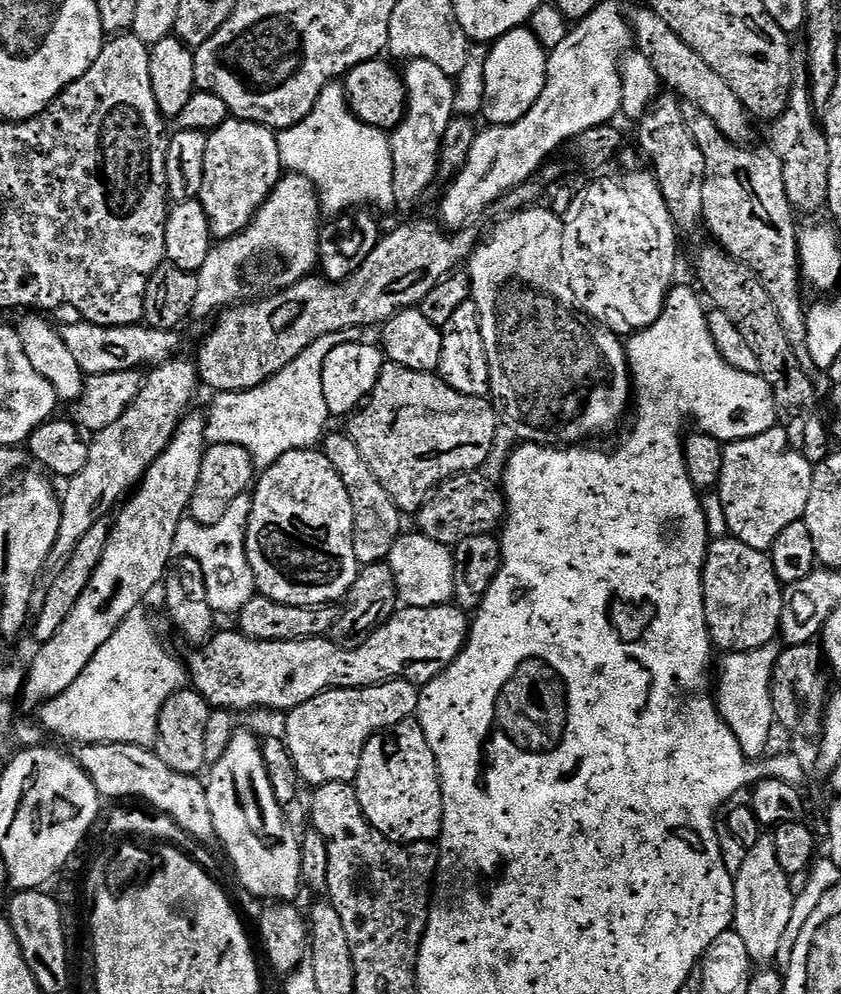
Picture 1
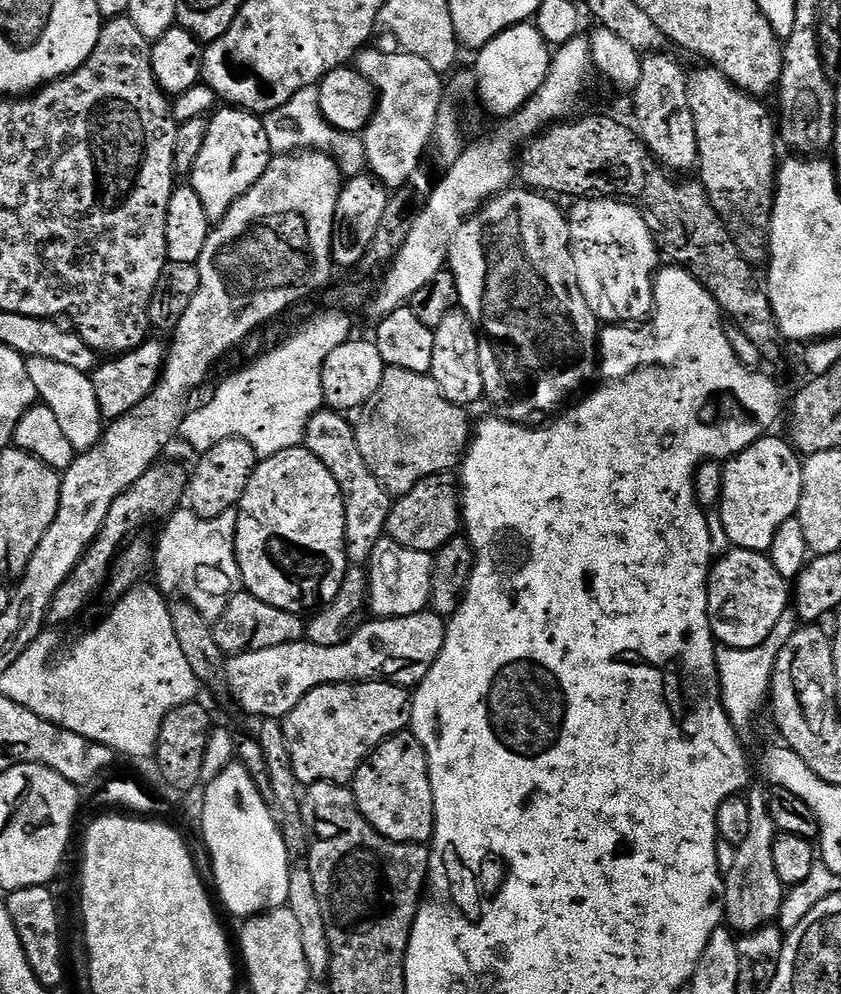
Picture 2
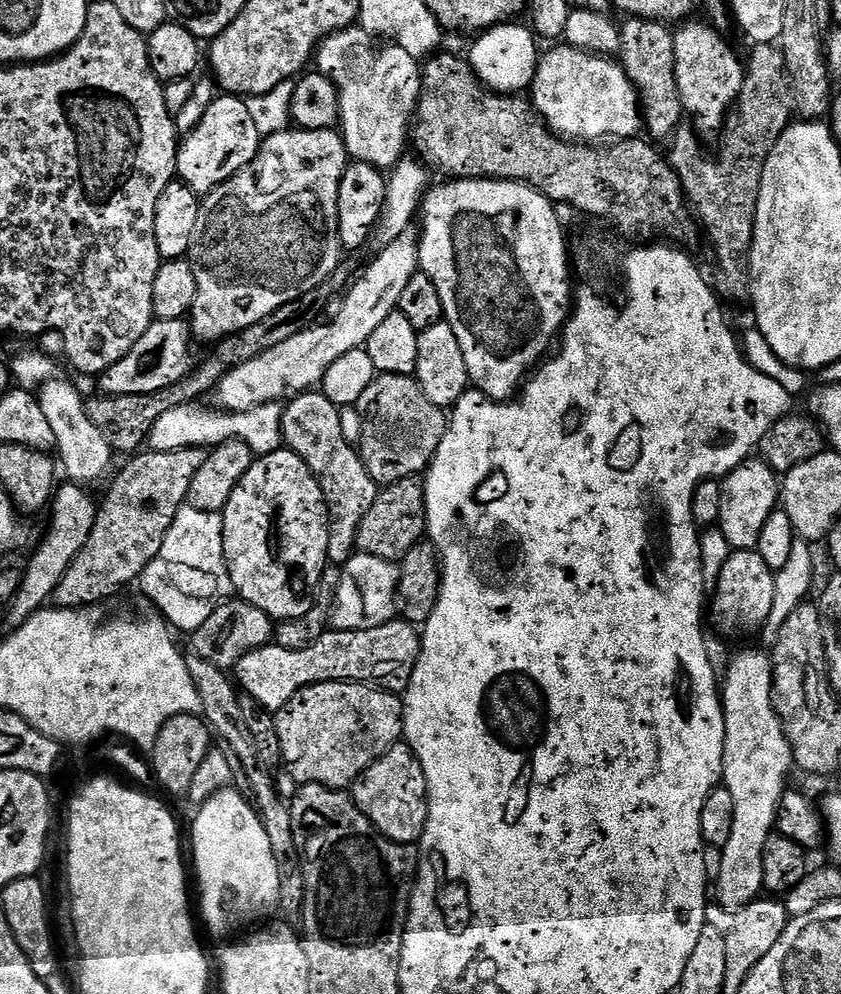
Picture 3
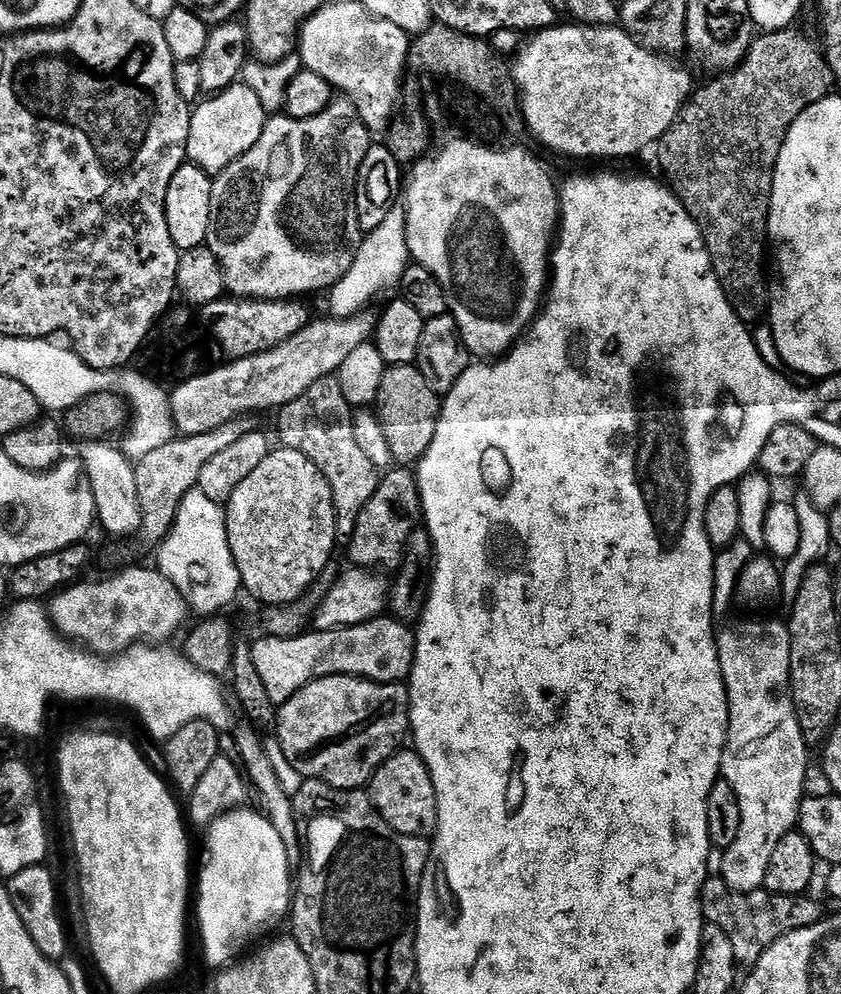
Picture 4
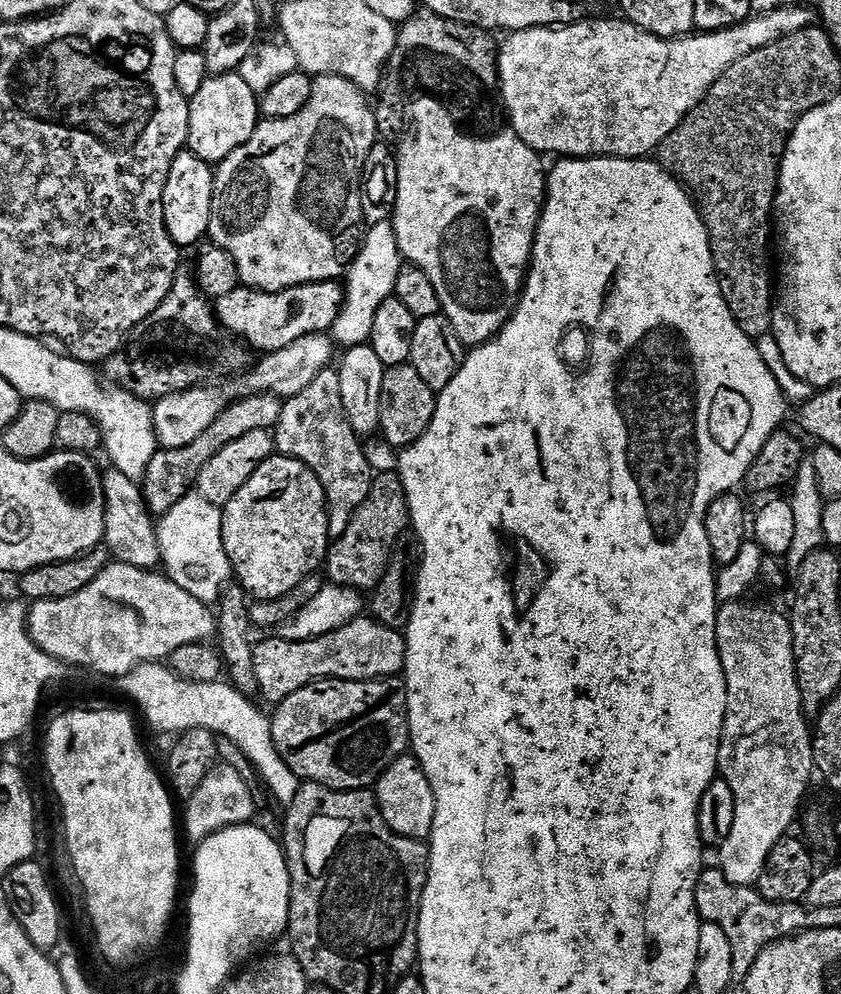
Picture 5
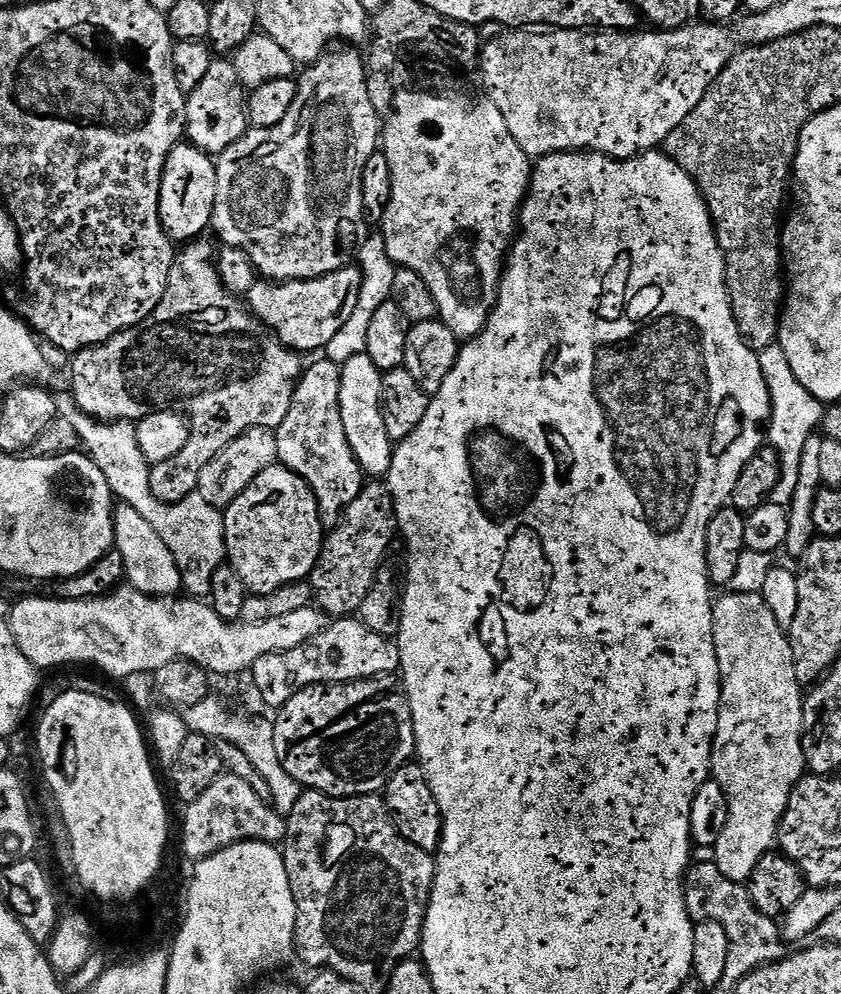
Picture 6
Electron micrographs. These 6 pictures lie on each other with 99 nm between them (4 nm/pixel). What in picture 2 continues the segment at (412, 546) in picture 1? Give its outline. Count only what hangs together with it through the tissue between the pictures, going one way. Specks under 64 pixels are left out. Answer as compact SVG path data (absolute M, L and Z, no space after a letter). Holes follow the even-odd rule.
M387 536L381 537L366 565L369 611L377 619L406 617L425 611L431 603L433 559L431 553L410 550Z

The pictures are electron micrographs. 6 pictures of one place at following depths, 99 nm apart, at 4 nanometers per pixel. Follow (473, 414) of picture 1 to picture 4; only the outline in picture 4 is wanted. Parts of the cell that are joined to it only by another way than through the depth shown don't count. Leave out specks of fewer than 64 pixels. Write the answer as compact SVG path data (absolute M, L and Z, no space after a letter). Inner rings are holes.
M398 364L385 371L374 411L380 432L384 435L384 444L397 465L412 466L424 457L440 421L441 407L441 397L432 389L430 382L422 378L419 367Z

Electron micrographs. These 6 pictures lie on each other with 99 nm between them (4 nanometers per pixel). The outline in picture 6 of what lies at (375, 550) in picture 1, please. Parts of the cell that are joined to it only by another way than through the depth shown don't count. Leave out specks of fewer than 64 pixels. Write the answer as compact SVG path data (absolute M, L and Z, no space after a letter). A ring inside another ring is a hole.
M316 358L312 365L303 369L296 382L290 410L282 424L275 428L278 442L277 461L285 468L298 474L310 486L320 507L320 521L325 529L331 530L342 518L346 506L358 498L364 489L366 477L350 450L346 439L346 426L342 426L340 409L341 365L327 358Z

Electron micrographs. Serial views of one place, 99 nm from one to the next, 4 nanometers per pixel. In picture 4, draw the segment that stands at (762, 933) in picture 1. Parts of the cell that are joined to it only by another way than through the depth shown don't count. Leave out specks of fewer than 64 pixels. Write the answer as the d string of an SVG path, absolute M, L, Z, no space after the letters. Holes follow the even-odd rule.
M783 619L748 620L745 624L732 624L724 629L721 627L716 637L716 648L720 652L722 678L728 691L728 741L722 754L720 771L722 779L734 786L734 794L738 794L738 806L742 806L742 826L738 826L738 838L734 838L734 846L723 853L724 861L718 872L728 890L747 894L763 889L766 866L770 866L770 854L774 854L774 846L778 846L778 842L782 842L785 834L793 831L797 823L800 802L806 795L804 779L808 776L810 745L804 740L802 726L792 704L792 639L787 623Z

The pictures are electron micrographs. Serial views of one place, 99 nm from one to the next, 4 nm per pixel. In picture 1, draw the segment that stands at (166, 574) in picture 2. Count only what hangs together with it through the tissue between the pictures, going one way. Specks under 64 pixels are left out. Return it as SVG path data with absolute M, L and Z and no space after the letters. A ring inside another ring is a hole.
M243 492L238 494L238 498L234 498L234 502L230 502L230 510L222 514L222 522L200 524L194 519L186 518L176 531L175 551L181 556L194 558L194 562L202 566L208 601L213 605L233 604L240 608L246 606L252 596L257 595L254 570L250 570L246 554L246 534L251 509L252 497L248 492Z

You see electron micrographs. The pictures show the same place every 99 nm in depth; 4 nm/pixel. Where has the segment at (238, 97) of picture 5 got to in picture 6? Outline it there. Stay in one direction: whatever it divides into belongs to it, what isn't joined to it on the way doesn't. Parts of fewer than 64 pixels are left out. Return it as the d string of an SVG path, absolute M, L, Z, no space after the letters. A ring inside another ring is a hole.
M228 66L225 72L212 70L199 82L197 88L187 97L186 136L202 152L219 154L231 144L238 142L249 131L246 115L246 92L238 83L235 67Z

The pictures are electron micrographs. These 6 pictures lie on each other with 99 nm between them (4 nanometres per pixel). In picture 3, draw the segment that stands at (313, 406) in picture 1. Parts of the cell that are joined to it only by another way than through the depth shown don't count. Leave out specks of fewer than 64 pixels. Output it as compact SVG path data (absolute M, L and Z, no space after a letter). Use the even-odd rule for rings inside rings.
M195 403L182 405L163 414L162 418L154 422L147 436L147 447L157 454L163 454L166 450L179 448L191 450L204 447L207 449L209 445L224 444L227 440L241 440L252 447L257 457L281 451L284 444L284 412L279 403L263 404L252 408L249 412L227 410L211 412L208 408L200 407L202 406L197 406Z

